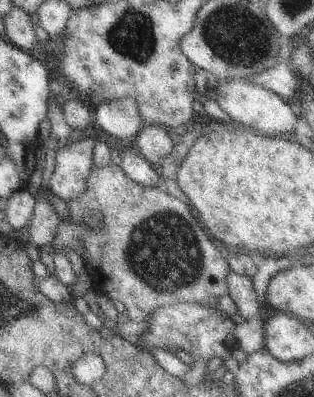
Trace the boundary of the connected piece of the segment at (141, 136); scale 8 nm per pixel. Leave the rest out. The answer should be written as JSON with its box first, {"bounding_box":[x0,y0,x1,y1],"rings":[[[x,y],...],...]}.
{"bounding_box":[135,125,173,166],"rings":[[[150,125],[141,129],[135,137],[142,156],[152,165],[158,166],[170,154],[173,143],[162,125]]]}

